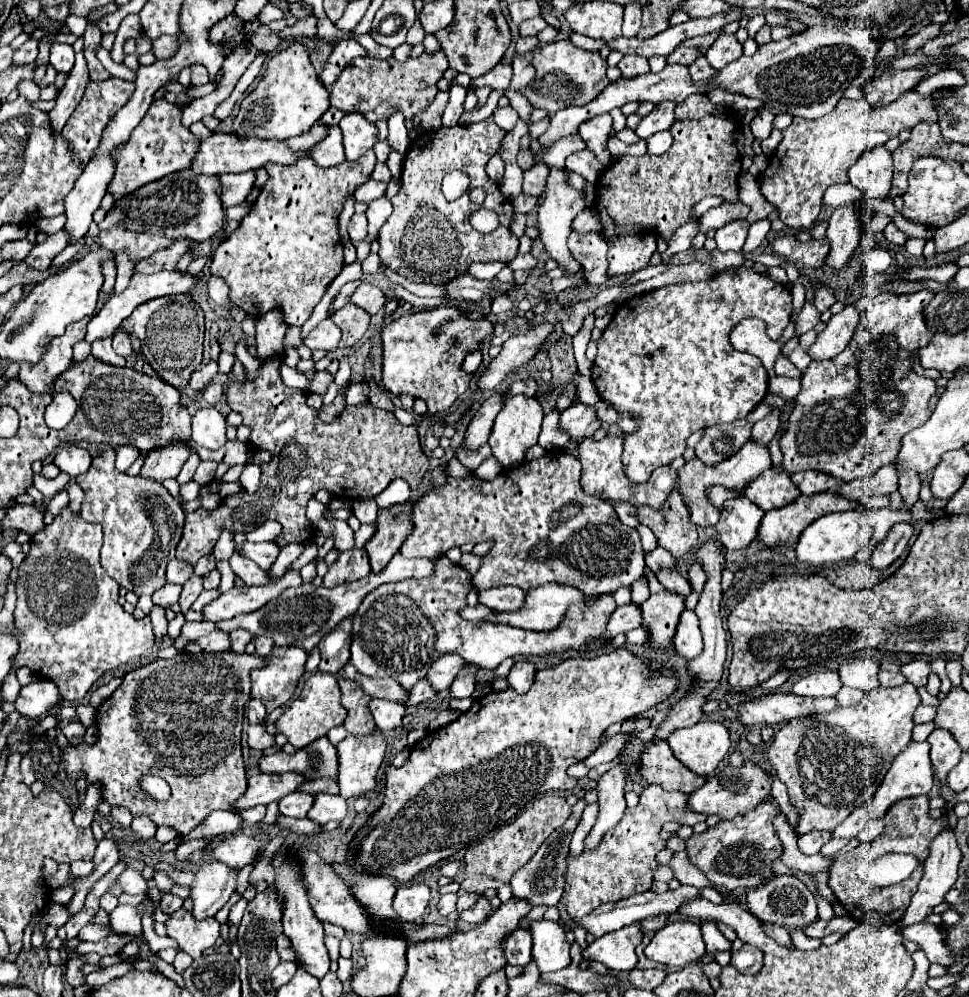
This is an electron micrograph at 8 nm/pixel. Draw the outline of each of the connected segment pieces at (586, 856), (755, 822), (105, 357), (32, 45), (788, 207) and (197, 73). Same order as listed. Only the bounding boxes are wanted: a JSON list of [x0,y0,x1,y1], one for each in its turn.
[[564,785,706,918],[686,801,784,889],[92,339,126,367],[14,39,38,65],[758,91,936,229],[191,64,208,85]]

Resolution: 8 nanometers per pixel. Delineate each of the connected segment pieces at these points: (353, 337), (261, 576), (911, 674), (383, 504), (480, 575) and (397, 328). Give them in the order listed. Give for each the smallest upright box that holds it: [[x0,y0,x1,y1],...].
[[332,303,370,347],[230,553,270,585],[902,659,930,687],[376,479,410,509],[400,451,644,597],[382,307,492,415]]

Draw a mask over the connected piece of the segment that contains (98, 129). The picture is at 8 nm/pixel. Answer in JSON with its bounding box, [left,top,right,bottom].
[62,77,134,167]

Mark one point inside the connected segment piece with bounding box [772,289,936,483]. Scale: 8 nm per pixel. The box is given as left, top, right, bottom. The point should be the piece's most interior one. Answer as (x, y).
(852, 411)

